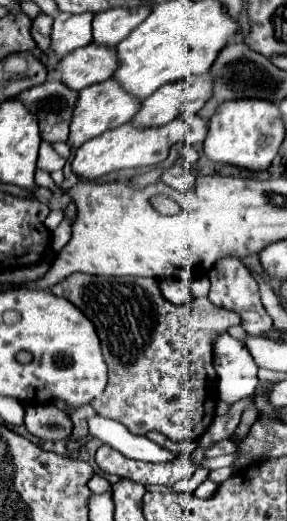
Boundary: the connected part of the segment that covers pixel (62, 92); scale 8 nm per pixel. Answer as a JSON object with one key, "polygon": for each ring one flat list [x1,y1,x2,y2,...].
{"polygon":[[48,80,16,96,34,116,38,116,42,140,66,142,70,114,74,110,76,92,58,80]]}

